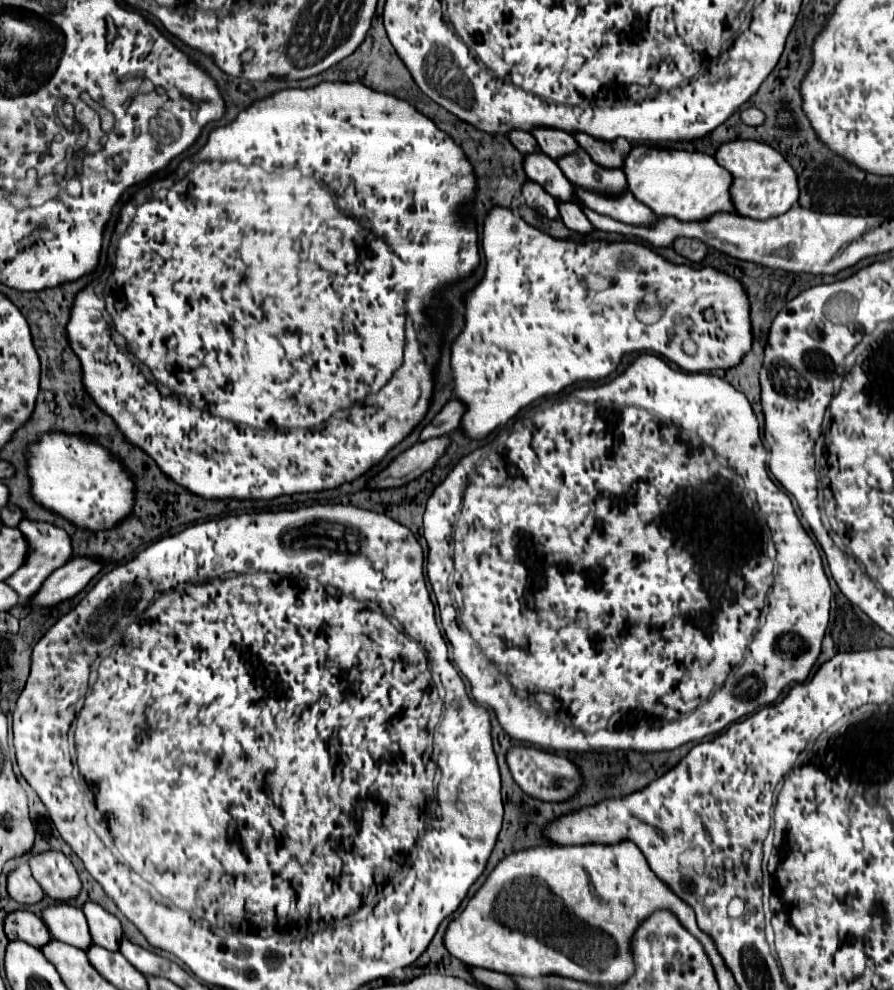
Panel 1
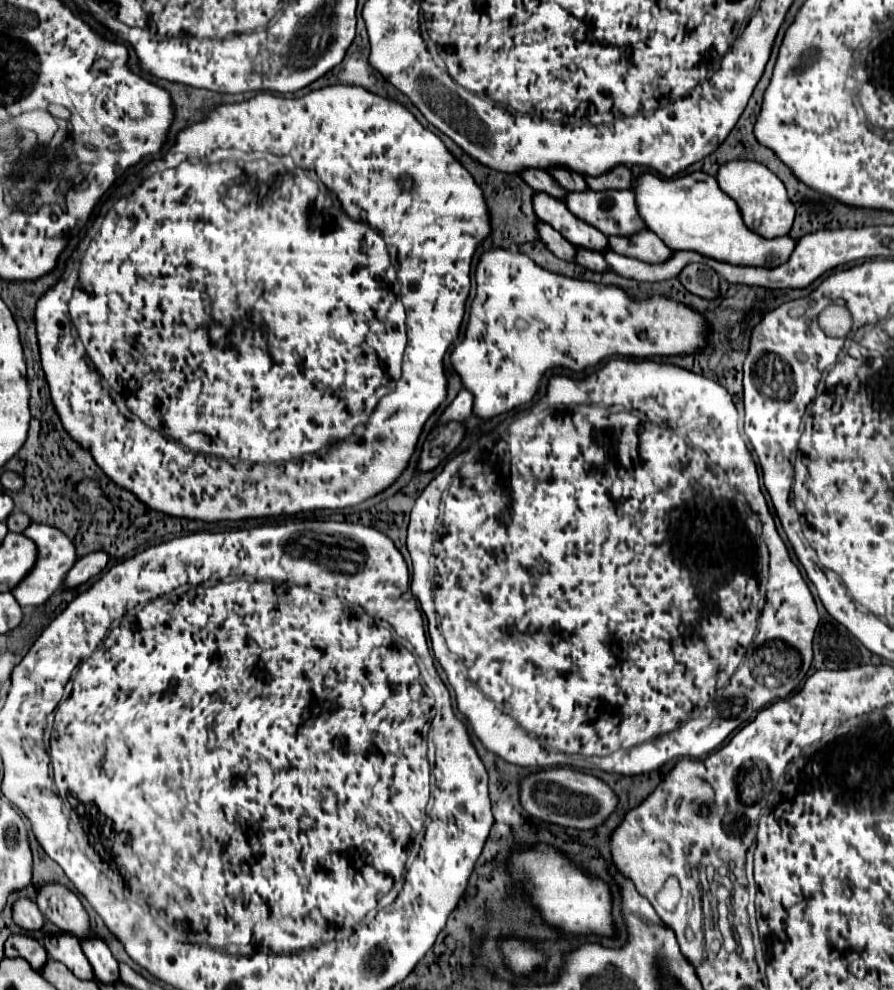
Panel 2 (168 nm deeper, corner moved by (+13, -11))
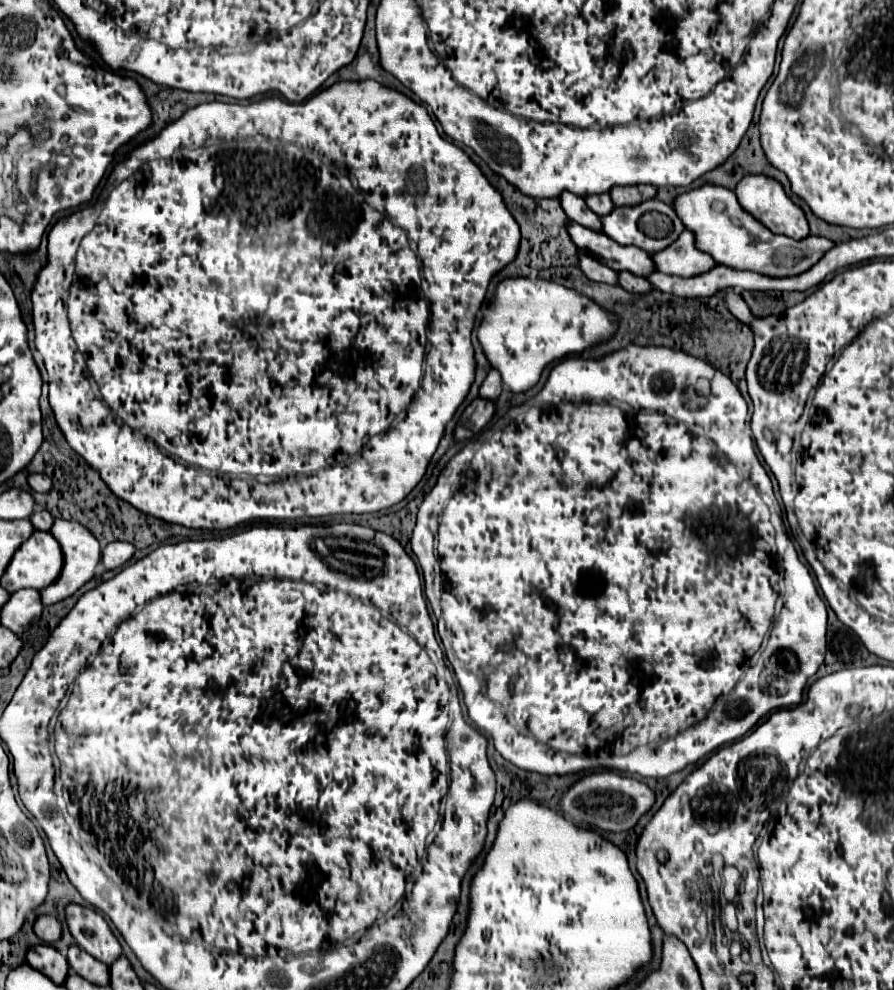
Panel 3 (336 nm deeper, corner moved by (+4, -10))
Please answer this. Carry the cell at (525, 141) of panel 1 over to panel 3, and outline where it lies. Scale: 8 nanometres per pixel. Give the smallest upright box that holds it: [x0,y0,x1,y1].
[560,194,602,232]

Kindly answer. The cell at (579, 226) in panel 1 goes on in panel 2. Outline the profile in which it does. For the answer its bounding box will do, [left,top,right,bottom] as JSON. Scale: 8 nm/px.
[575,247,609,271]

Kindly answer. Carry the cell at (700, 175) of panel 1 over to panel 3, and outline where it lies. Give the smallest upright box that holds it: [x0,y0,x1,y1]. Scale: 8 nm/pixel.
[674,186,836,276]

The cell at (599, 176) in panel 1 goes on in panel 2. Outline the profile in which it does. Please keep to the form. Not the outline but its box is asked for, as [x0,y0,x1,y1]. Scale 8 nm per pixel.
[565,191,645,235]

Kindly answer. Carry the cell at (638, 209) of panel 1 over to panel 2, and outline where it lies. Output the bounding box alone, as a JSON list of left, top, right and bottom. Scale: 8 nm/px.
[607,229,671,263]

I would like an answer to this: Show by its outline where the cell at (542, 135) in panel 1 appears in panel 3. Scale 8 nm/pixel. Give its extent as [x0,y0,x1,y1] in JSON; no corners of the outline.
[586,194,614,216]

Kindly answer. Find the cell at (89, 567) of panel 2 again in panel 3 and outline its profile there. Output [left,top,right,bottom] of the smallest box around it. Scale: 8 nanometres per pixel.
[102,542,136,570]

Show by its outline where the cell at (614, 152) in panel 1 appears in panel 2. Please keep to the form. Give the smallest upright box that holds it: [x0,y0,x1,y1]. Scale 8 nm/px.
[585,165,631,191]

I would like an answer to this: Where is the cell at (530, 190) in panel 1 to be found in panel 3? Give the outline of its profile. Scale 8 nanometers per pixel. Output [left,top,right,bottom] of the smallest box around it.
[580,254,618,284]

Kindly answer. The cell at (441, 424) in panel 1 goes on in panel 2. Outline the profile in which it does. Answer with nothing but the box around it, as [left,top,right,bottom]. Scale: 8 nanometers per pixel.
[437,391,473,425]

